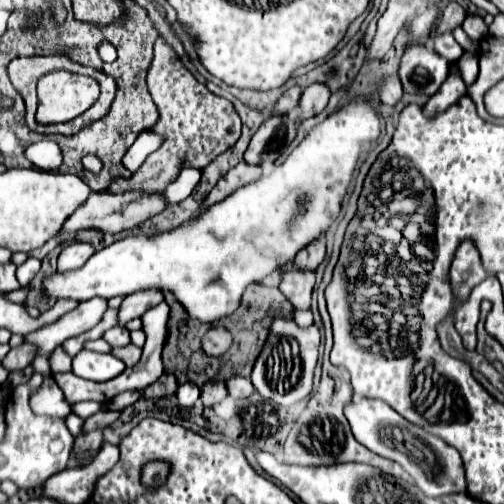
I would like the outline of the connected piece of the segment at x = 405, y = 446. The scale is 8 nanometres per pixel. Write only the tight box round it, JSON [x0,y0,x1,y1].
[344,398,466,498]

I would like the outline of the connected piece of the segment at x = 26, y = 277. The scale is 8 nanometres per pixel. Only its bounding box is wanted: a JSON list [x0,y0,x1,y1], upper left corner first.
[16,258,40,286]

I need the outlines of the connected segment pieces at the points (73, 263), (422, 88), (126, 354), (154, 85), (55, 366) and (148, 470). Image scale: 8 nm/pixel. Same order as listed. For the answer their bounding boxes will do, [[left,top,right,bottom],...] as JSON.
[[58,242,94,272],[400,44,444,96],[112,344,142,367],[106,40,242,194],[52,348,72,372],[140,462,170,486]]

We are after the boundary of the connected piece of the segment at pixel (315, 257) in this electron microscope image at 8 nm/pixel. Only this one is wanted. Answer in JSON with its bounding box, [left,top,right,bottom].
[294,238,326,272]

